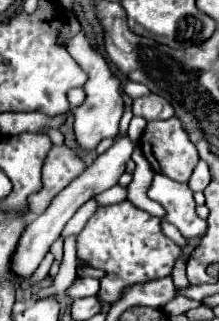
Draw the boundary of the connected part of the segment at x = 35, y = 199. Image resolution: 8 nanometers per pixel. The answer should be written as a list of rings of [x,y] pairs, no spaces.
[[[66,145],[52,147],[44,161],[44,167],[42,167],[42,187],[40,187],[40,191],[36,191],[28,197],[30,211],[34,215],[40,215],[50,205],[50,201],[68,183],[72,183],[84,169],[86,169],[86,163],[78,155],[76,149],[70,149]]]

